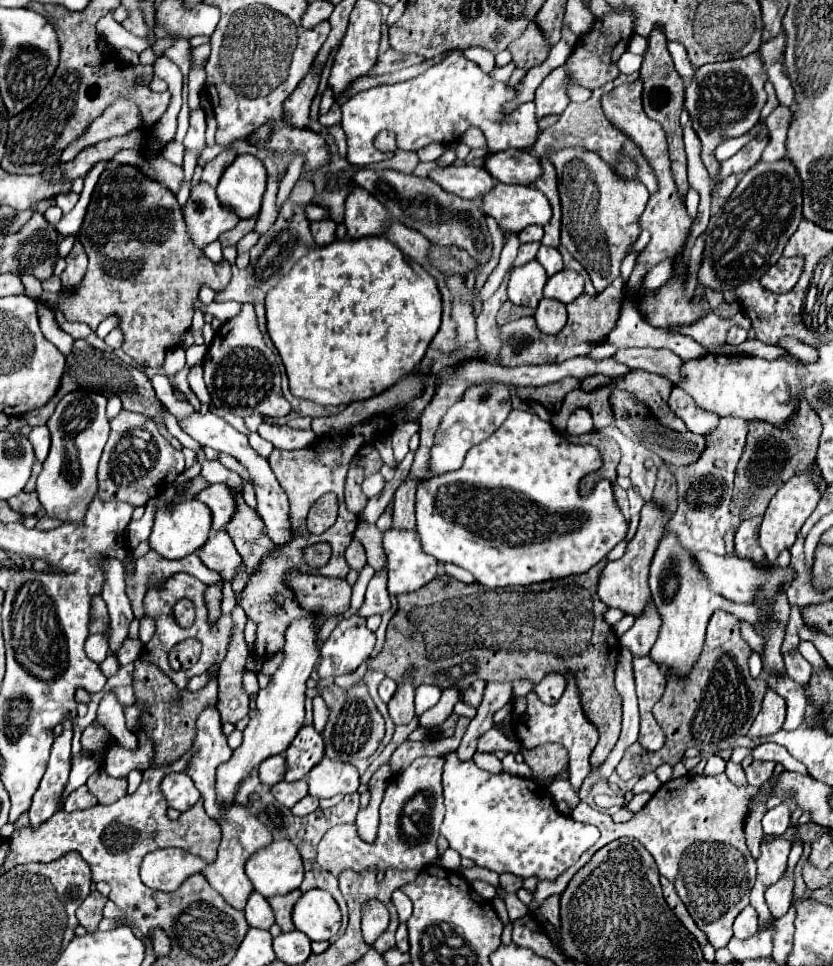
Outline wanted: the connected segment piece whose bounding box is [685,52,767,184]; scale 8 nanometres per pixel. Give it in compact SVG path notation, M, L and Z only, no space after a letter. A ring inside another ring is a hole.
M753 52L745 58L733 58L727 62L715 62L697 68L691 82L685 88L685 110L689 112L693 130L703 146L701 160L715 184L719 180L719 162L713 152L723 140L743 136L759 122L761 108L767 102L767 94L763 90L765 82L767 72L763 68L761 54Z

